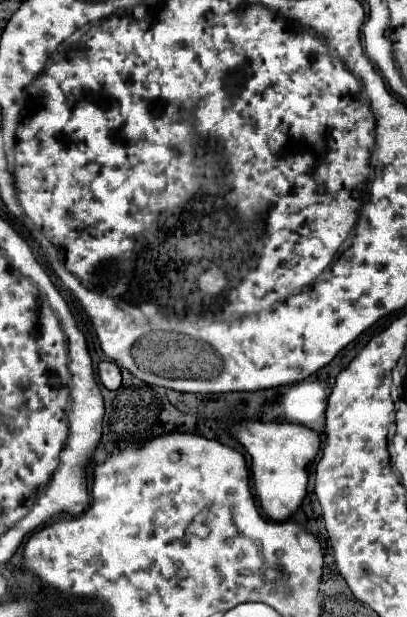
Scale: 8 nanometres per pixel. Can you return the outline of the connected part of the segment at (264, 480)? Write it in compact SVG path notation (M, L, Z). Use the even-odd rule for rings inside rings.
M245 421L231 427L231 435L249 451L253 465L253 485L255 493L261 501L263 511L275 519L289 519L297 507L301 505L307 493L309 465L319 449L319 435L297 423L261 423L261 421Z

